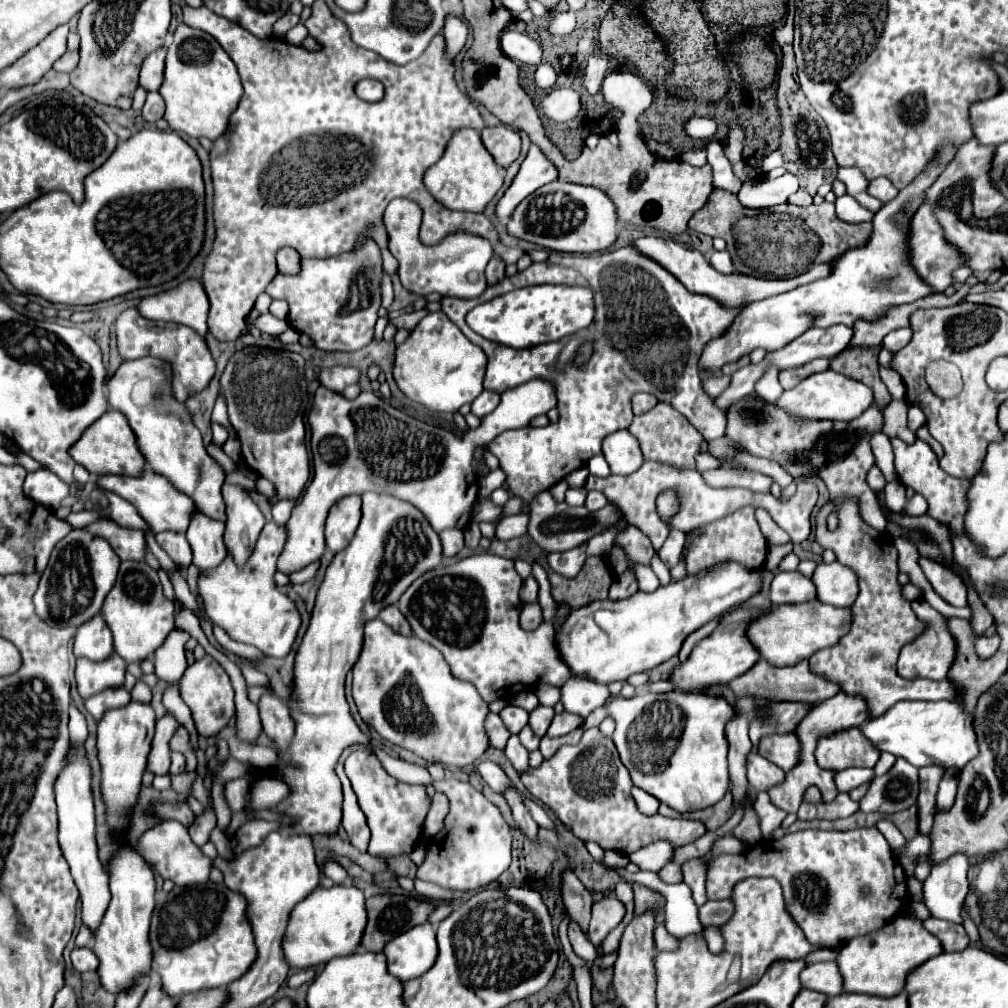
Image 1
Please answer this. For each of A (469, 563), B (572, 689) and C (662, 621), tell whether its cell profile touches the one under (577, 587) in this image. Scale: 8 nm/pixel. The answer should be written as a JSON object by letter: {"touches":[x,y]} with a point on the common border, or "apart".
{"A":{"touches":[566,603]},"B":"apart","C":{"touches":[590,602]}}

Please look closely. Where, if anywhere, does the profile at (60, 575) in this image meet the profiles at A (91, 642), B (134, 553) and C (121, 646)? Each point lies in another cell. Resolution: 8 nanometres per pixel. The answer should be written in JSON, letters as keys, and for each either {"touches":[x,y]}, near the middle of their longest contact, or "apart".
{"A":{"touches":[87,621]},"B":{"touches":[106,541]},"C":{"touches":[111,589]}}

